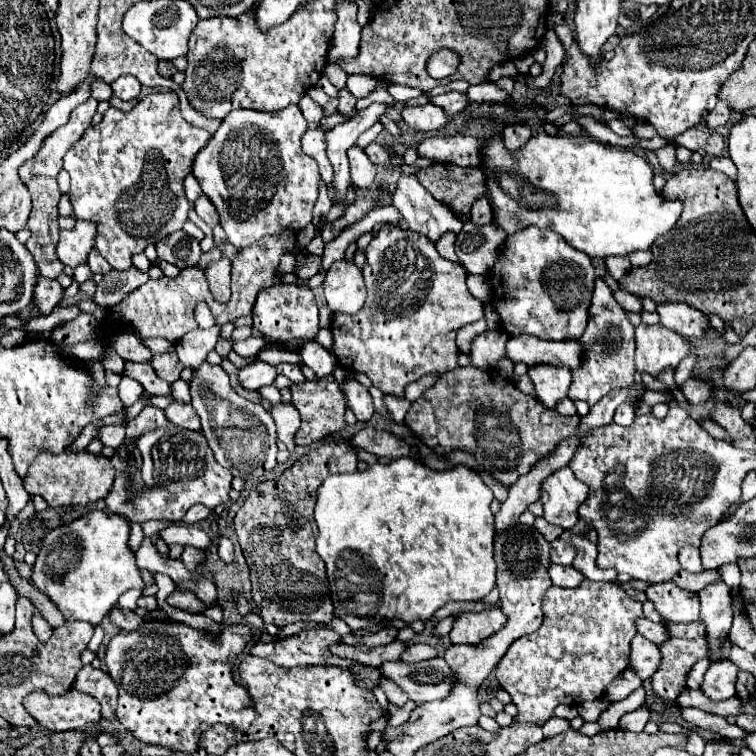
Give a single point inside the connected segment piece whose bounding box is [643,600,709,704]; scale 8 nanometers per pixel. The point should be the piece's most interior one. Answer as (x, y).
(687, 643)

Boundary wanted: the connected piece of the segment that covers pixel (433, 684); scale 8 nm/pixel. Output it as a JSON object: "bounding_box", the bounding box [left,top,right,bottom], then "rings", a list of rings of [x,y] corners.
{"bounding_box":[381,658,457,706],"rings":[[[431,658],[417,664],[405,664],[401,660],[385,662],[381,674],[395,680],[417,706],[431,700],[443,700],[457,684],[457,674],[443,658]]]}

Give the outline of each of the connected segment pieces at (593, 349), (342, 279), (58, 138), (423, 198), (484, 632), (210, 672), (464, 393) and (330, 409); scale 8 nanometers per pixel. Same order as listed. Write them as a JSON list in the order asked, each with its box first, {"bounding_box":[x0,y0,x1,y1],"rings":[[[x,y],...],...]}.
[{"bounding_box":[569,278,635,406],"rings":[[[597,278],[591,308],[589,308],[589,324],[587,324],[583,336],[579,338],[579,344],[583,348],[581,364],[579,364],[579,368],[571,370],[571,378],[573,378],[573,384],[569,386],[569,398],[571,400],[583,400],[589,406],[593,406],[607,392],[611,392],[615,388],[633,386],[633,382],[635,382],[633,332],[635,332],[635,328],[629,322],[627,314],[619,308],[619,304],[613,298],[607,284],[601,278]]]},{"bounding_box":[325,260,365,312],"rings":[[[349,260],[333,262],[327,270],[325,282],[325,300],[331,312],[359,312],[365,304],[365,284],[361,268]]]},{"bounding_box":[21,98,97,182],"rings":[[[89,98],[87,102],[79,104],[73,112],[71,118],[65,126],[61,126],[57,132],[53,132],[53,136],[49,136],[39,154],[25,162],[21,166],[21,178],[27,182],[29,176],[41,174],[41,176],[57,176],[61,166],[63,166],[63,156],[65,152],[77,142],[81,140],[81,136],[85,134],[85,130],[91,126],[91,118],[97,112],[97,100]]]},{"bounding_box":[393,176,461,242],"rings":[[[401,176],[393,194],[393,206],[405,220],[405,228],[437,242],[449,230],[461,230],[459,220],[445,204],[435,200],[415,176]]]},{"bounding_box":[449,608,505,646],"rings":[[[491,608],[479,614],[465,612],[457,618],[449,638],[453,644],[471,644],[477,646],[491,634],[495,634],[505,624],[505,614],[499,608]]]},{"bounding_box":[105,620,257,754],"rings":[[[147,620],[137,632],[119,632],[111,638],[105,654],[107,672],[119,688],[119,706],[115,710],[117,718],[137,740],[187,754],[195,752],[201,734],[217,722],[247,730],[257,718],[257,712],[249,708],[249,694],[233,680],[231,668],[249,638],[251,630],[247,626],[221,624],[221,634],[207,634],[183,622],[169,624],[163,620]]]},{"bounding_box":[405,366,581,488],"rings":[[[473,366],[455,368],[439,376],[435,386],[411,404],[405,424],[427,444],[437,456],[463,450],[489,472],[499,484],[509,488],[519,476],[555,452],[557,444],[577,434],[581,416],[559,416],[535,398],[523,394],[511,380],[503,380],[495,370],[479,370]]]},{"bounding_box":[291,376,347,446],"rings":[[[323,376],[319,382],[303,382],[303,384],[293,384],[291,386],[291,404],[299,410],[301,414],[301,426],[299,430],[295,432],[295,444],[297,446],[307,446],[307,444],[313,444],[325,436],[331,436],[331,434],[337,434],[341,432],[347,422],[343,418],[345,410],[347,410],[347,404],[345,404],[345,396],[343,392],[339,390],[339,384],[335,382],[333,376]]]}]

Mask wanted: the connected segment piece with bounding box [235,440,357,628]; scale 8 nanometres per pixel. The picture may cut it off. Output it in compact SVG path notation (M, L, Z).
M347 440L321 444L317 446L317 452L309 452L309 456L303 456L285 468L279 478L257 484L239 508L235 532L251 570L253 602L265 624L283 628L301 620L329 622L335 618L329 600L329 584L325 580L325 564L315 552L317 524L311 518L321 482L329 474L355 470L357 452L349 448Z

